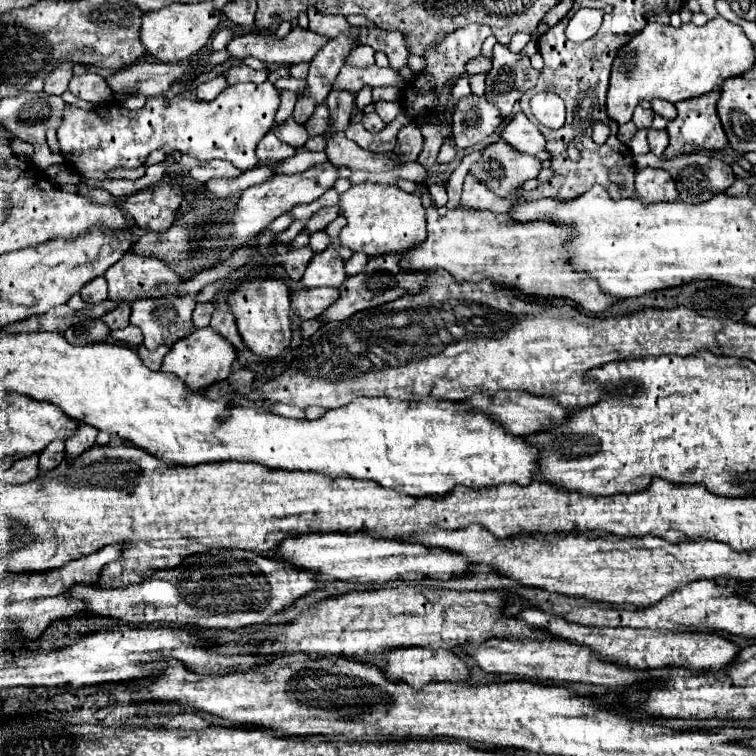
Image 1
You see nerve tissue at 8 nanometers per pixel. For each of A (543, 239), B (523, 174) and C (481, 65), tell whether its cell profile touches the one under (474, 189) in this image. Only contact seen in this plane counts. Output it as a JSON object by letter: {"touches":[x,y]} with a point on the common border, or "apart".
{"A":{"touches":[482,210]},"B":{"touches":[487,187]},"C":"apart"}

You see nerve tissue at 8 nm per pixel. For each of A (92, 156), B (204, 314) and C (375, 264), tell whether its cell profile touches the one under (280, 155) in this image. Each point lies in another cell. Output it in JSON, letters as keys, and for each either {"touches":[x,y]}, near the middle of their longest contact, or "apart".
{"A":{"touches":[257,144]},"B":"apart","C":"apart"}

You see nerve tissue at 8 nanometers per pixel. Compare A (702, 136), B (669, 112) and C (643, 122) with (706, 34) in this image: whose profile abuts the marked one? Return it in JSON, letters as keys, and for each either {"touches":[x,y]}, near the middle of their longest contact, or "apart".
{"A":{"touches":[697,96]},"B":{"touches":[664,100]},"C":{"touches":[633,112]}}

